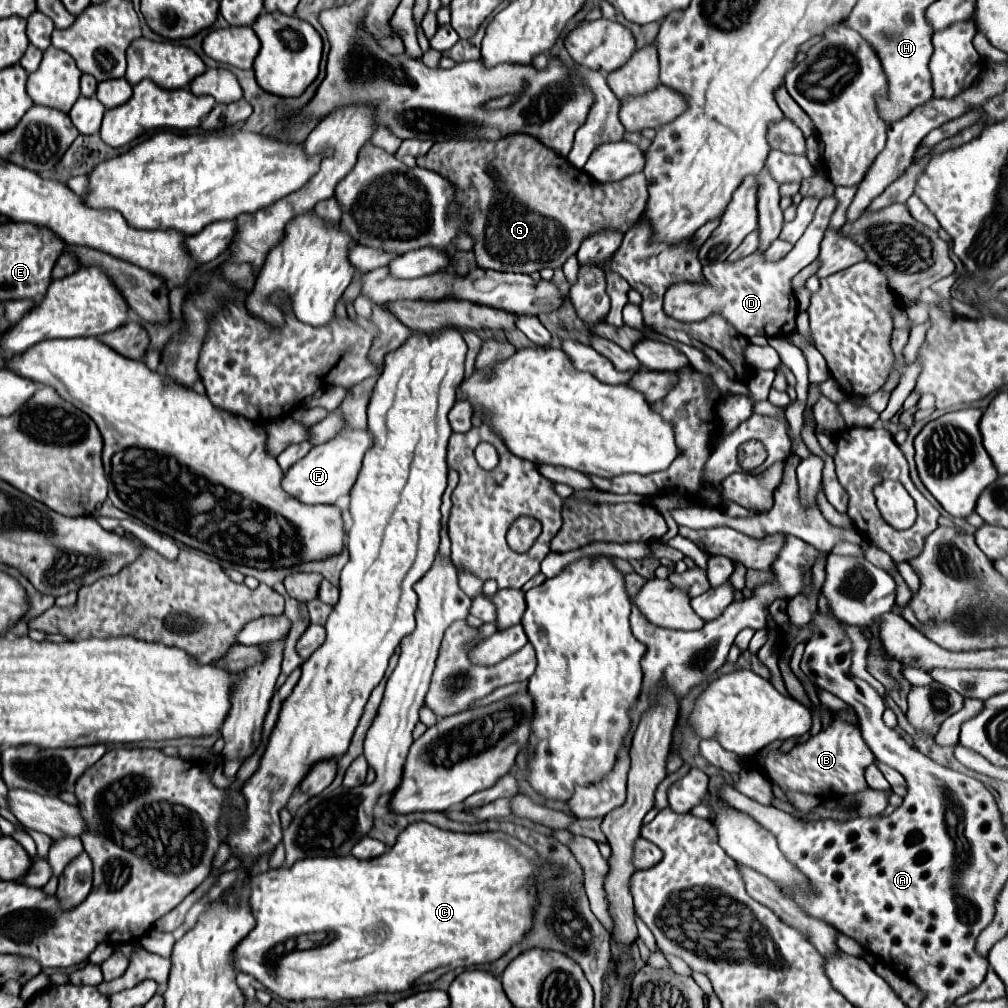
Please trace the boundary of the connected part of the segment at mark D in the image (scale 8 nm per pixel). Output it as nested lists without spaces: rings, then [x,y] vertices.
[[[823,198],[815,210],[811,224],[799,238],[795,248],[779,262],[767,262],[755,252],[737,262],[715,262],[703,266],[707,284],[673,284],[665,294],[665,312],[681,322],[697,322],[709,314],[723,314],[745,336],[779,336],[797,332],[797,300],[793,296],[791,278],[819,256],[819,240],[827,230],[829,218],[837,206],[835,198]]]

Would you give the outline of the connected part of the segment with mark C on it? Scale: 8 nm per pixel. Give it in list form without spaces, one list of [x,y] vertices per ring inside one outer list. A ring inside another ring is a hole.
[[[415,822],[409,824],[397,838],[395,846],[387,850],[379,858],[371,860],[359,860],[355,856],[345,858],[305,858],[295,862],[291,868],[277,868],[267,870],[265,874],[253,876],[247,886],[241,886],[235,892],[235,896],[243,896],[243,900],[251,902],[253,916],[257,920],[255,930],[247,938],[241,940],[241,944],[235,948],[235,968],[255,976],[269,992],[275,992],[277,996],[293,1002],[303,1000],[319,1000],[327,998],[331,1002],[339,1000],[353,1000],[353,998],[365,998],[373,994],[393,994],[393,992],[407,992],[415,982],[423,982],[423,976],[437,970],[437,968],[463,968],[463,966],[475,966],[485,962],[495,962],[505,952],[511,950],[511,946],[519,944],[523,936],[527,934],[527,928],[531,928],[531,908],[535,908],[535,888],[527,884],[529,880],[535,880],[535,872],[539,872],[539,854],[517,840],[515,836],[509,836],[505,832],[475,832],[475,834],[463,834],[463,832],[449,832],[439,830],[427,822]]]

